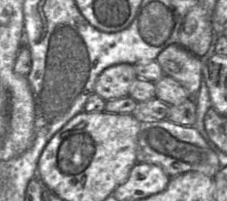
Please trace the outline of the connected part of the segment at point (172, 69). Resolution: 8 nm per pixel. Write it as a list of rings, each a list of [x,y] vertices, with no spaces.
[[[172,44],[158,55],[156,61],[165,75],[177,80],[190,97],[196,99],[202,80],[201,58],[179,44]]]

